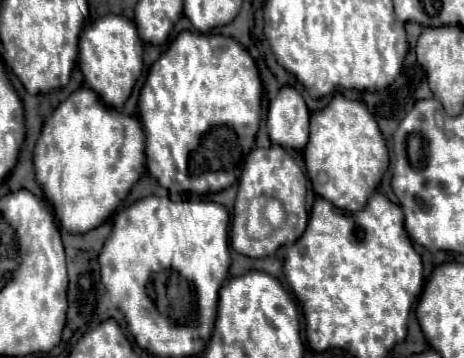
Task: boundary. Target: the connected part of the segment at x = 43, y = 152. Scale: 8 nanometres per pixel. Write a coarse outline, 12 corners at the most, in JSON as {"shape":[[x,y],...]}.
{"shape":[[80,88],[36,180],[62,228],[109,220],[144,172],[138,118]]}

